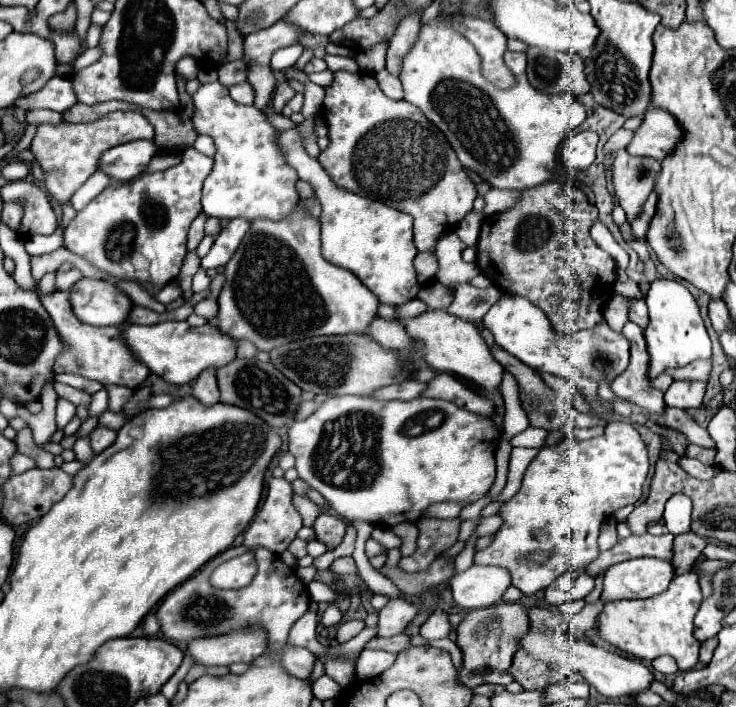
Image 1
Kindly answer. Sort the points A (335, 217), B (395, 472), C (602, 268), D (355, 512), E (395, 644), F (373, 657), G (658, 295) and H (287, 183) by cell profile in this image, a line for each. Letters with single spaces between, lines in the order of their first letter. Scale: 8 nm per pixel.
A
B D
C
E
F
G
H

